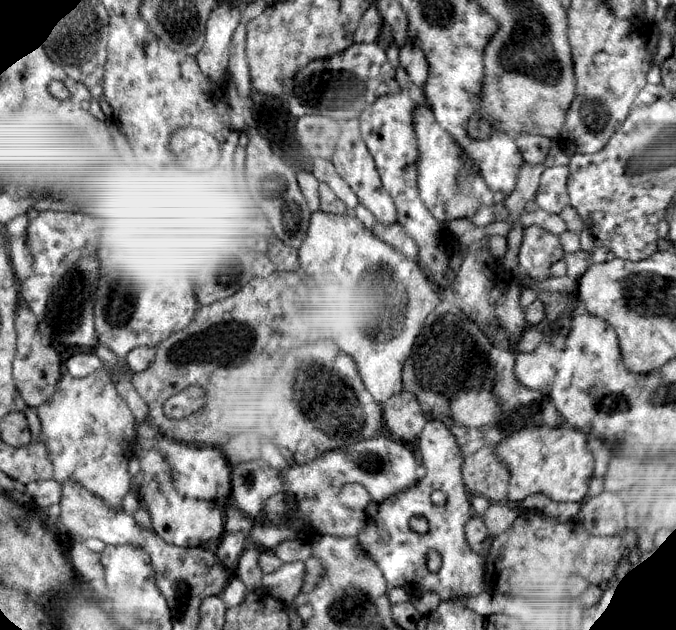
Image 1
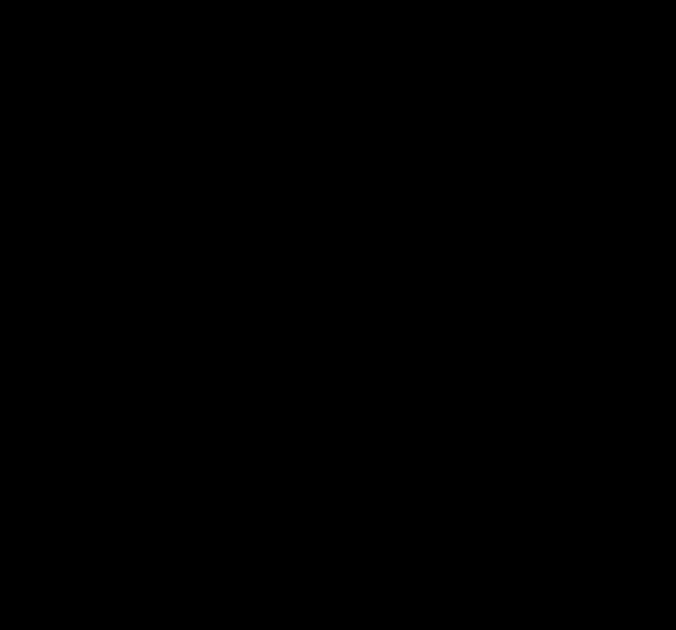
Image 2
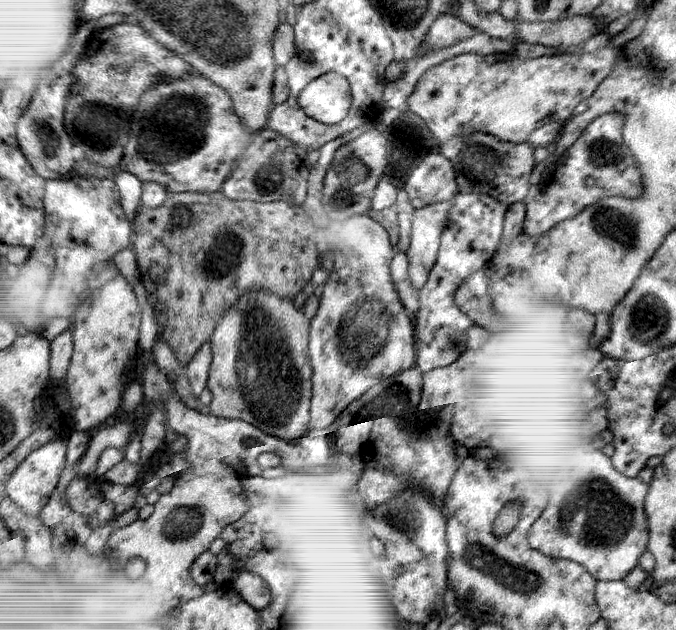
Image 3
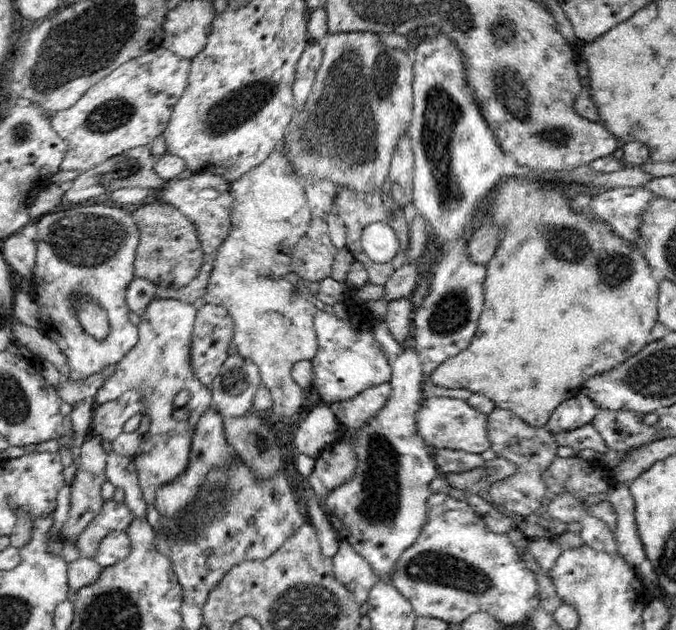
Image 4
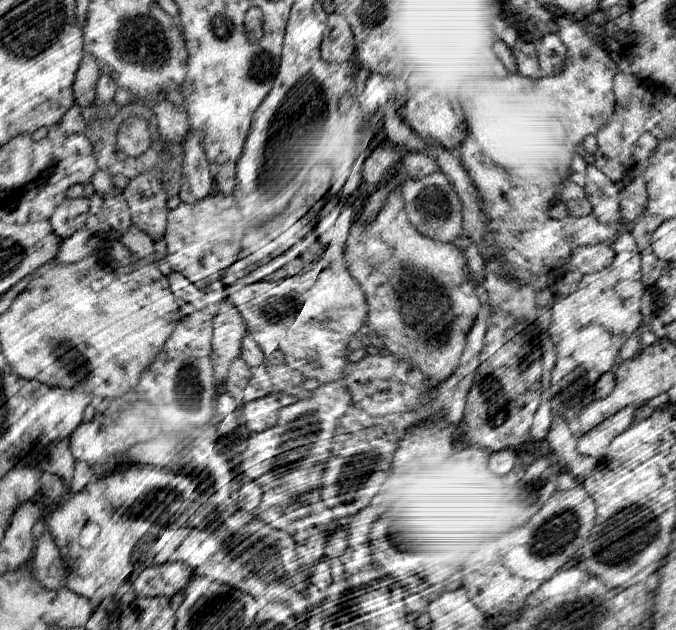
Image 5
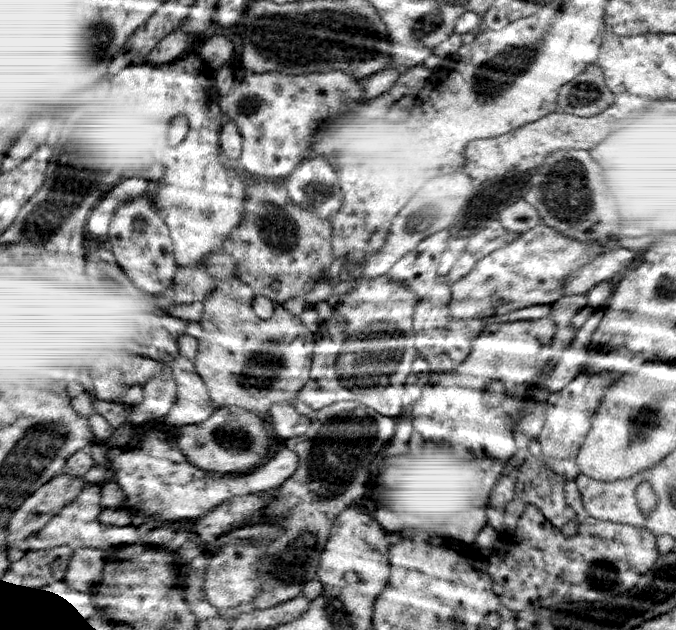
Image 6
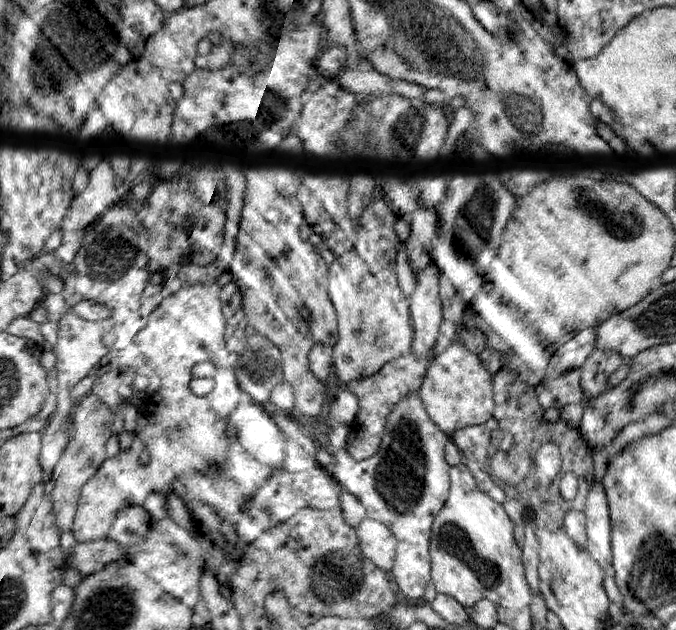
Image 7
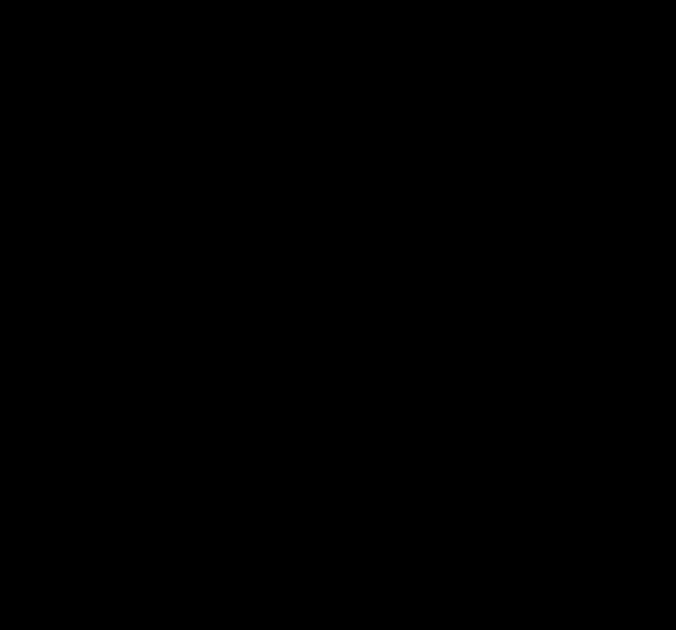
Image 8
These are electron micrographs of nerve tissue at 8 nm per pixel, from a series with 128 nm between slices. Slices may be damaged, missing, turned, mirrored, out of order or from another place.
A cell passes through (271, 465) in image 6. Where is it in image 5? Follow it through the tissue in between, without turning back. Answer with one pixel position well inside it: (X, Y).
(432, 100)

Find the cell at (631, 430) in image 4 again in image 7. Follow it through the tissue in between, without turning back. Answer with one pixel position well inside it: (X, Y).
(597, 371)

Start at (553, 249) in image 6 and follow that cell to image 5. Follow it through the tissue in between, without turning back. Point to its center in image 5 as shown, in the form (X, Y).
(228, 327)

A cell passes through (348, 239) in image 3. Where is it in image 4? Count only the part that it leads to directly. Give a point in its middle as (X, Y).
(352, 357)

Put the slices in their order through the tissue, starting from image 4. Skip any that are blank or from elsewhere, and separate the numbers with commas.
4, 7, 5, 3, 1, 6

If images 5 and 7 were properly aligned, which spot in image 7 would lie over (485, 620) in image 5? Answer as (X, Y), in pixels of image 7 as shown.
(146, 53)

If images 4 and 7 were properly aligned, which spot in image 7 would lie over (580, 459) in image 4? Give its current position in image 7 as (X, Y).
(562, 426)

